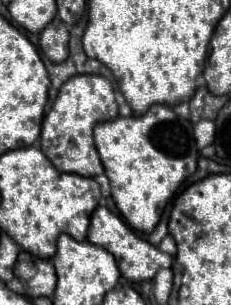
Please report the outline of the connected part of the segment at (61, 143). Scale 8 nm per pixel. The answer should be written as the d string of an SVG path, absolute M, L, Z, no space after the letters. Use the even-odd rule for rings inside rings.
M73 75L61 85L51 111L43 119L41 151L59 171L77 173L83 177L97 177L104 170L95 149L93 127L101 121L111 121L115 117L117 103L113 95L113 85L101 75Z

